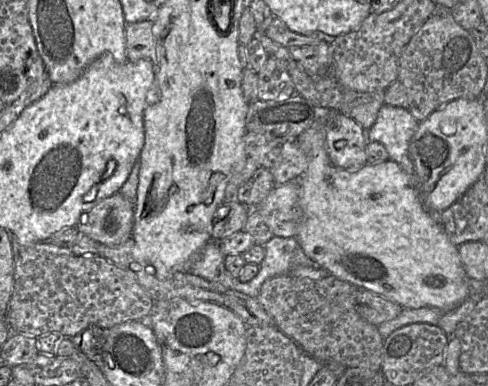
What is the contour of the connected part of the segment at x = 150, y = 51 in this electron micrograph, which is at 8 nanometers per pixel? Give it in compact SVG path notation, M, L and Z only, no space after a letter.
M154 19L131 23L131 24L126 23L126 29L125 29L126 56L128 61L131 61L131 62L136 62L141 59L150 60L155 66L155 74L156 74L156 66L158 64L158 52L157 52L157 39L153 33L153 26L154 26Z

